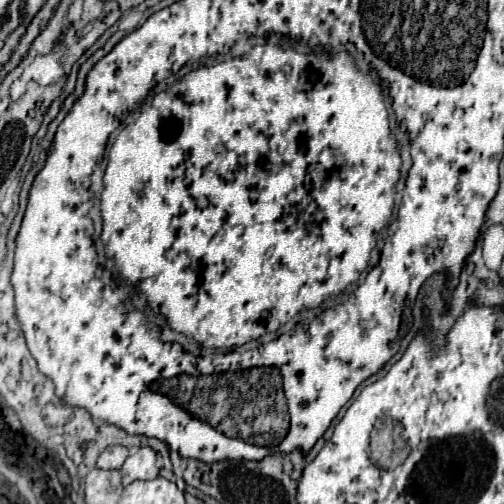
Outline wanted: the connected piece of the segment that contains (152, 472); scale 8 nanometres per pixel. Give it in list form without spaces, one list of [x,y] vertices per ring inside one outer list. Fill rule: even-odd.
[[[148,446],[134,450],[124,466],[120,468],[122,474],[122,484],[128,486],[134,480],[152,480],[158,476],[158,466],[156,466],[156,452]]]

